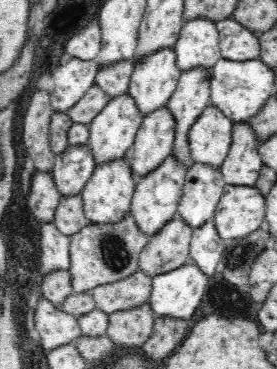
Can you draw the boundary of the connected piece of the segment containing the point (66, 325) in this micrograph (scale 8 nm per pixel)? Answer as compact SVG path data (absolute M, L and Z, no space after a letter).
M43 295L38 297L34 305L34 328L40 335L43 350L62 344L72 343L72 340L81 334L81 328L77 318L73 314L64 312L60 306L56 306Z

